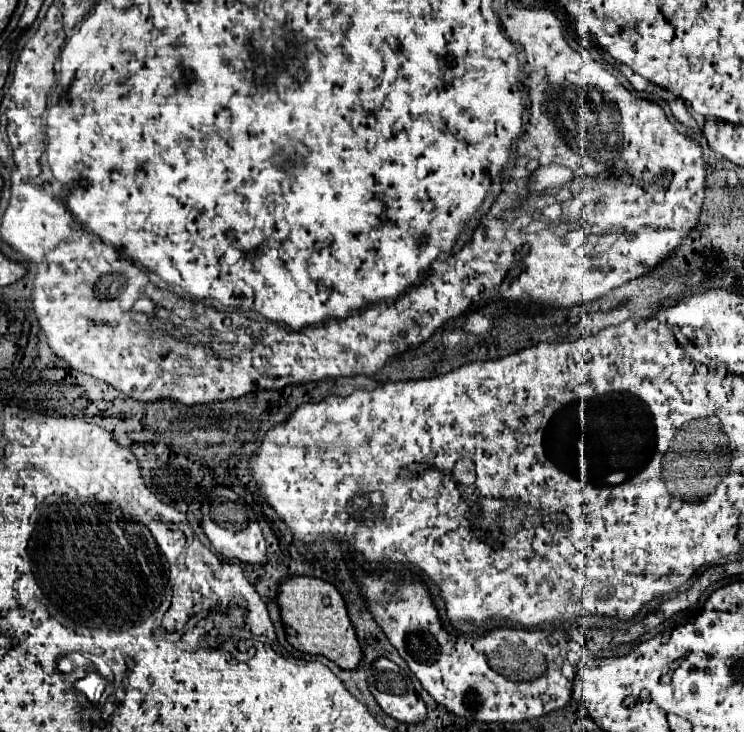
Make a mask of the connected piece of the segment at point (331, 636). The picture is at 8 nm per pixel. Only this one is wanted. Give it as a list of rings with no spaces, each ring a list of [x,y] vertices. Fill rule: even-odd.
[[[308,576],[286,578],[280,584],[278,604],[280,604],[282,622],[286,628],[286,640],[296,650],[324,656],[344,670],[354,670],[360,666],[362,646],[356,638],[346,602],[330,582],[324,582],[320,578],[308,578]]]

